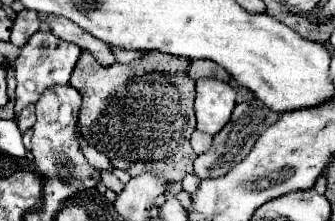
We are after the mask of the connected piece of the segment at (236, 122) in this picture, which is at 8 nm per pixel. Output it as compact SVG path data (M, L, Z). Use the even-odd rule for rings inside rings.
M250 99L250 101L240 101L232 113L232 119L228 121L228 125L214 135L214 143L212 147L198 155L194 161L194 173L200 179L208 179L208 177L220 177L224 173L228 173L232 167L236 167L236 163L240 163L250 149L254 147L256 139L272 125L278 121L278 113L276 111L268 111L268 107L264 107L264 103L260 103L260 99Z

